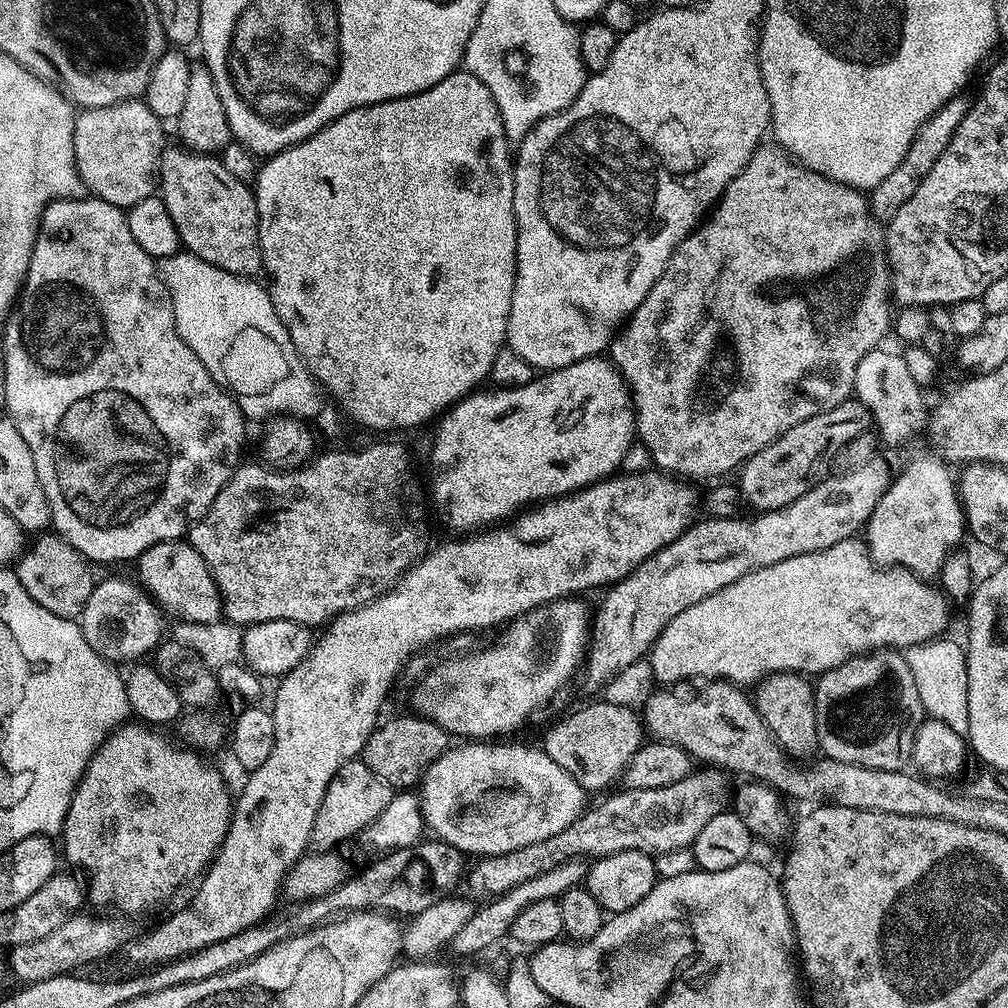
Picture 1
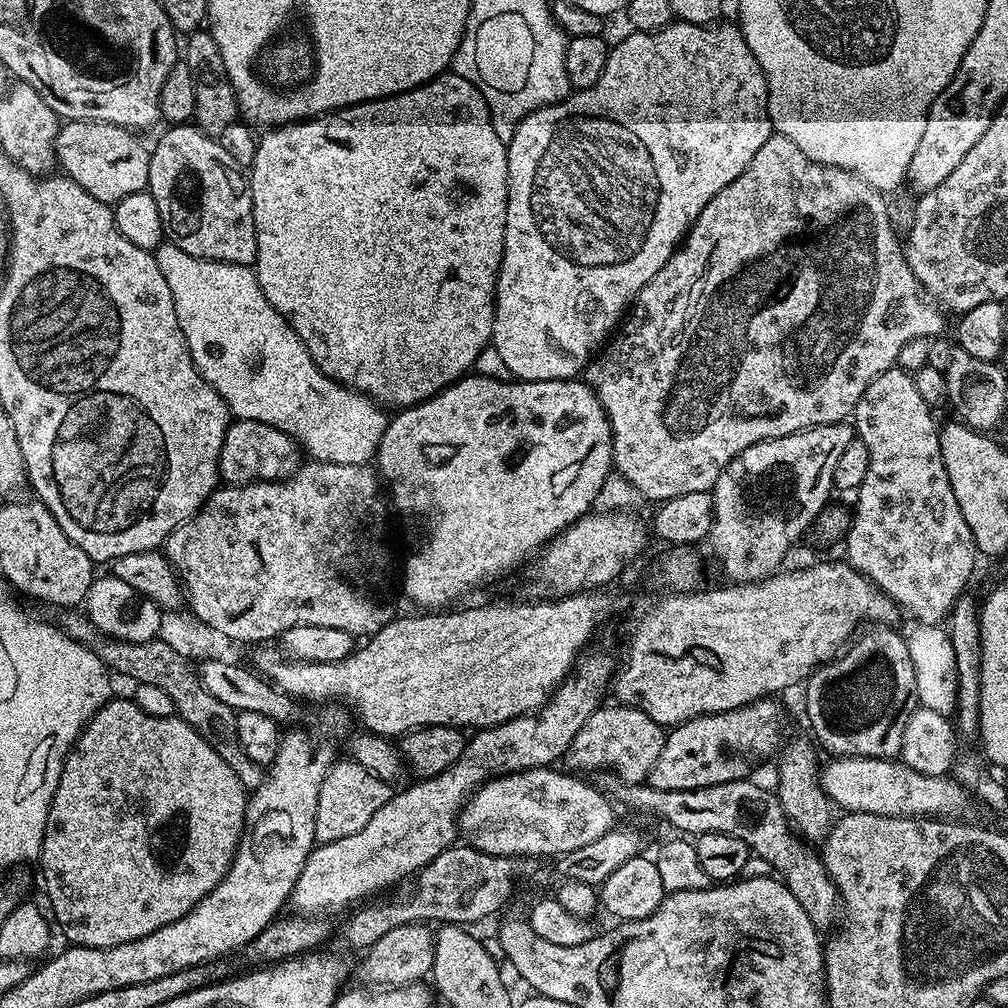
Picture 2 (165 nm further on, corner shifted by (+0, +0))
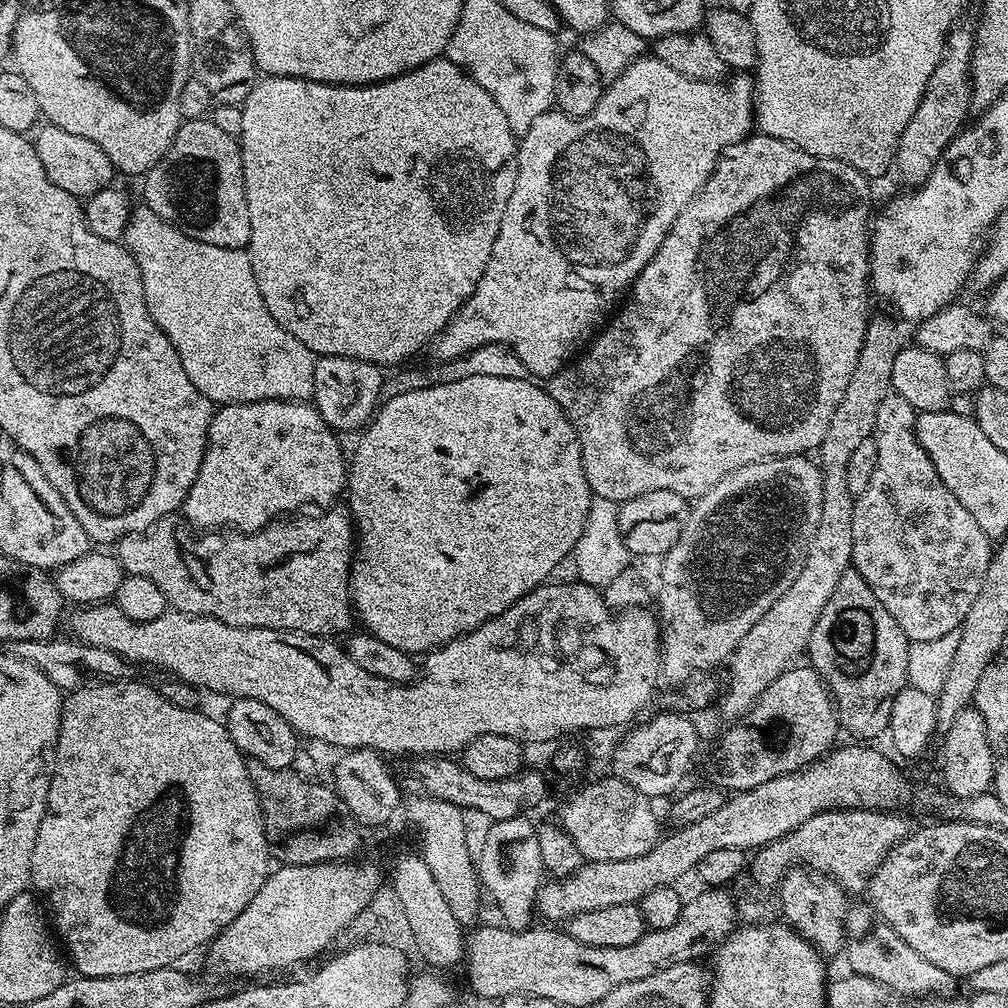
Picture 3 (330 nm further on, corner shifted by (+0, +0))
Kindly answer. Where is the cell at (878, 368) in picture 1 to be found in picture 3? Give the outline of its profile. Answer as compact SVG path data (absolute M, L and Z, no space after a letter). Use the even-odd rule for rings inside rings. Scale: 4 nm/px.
M889 394L882 406L878 406L878 418L872 431L872 439L878 446L878 466L874 466L874 474L866 490L855 497L854 523L850 534L851 567L866 578L866 586L874 590L874 598L890 610L894 622L902 626L909 641L930 642L934 638L942 638L942 634L955 633L964 623L970 606L974 606L974 598L978 598L978 590L982 590L994 544L982 526L970 518L970 510L966 510L966 506L950 494L934 462L918 442L917 415L906 398L895 394Z

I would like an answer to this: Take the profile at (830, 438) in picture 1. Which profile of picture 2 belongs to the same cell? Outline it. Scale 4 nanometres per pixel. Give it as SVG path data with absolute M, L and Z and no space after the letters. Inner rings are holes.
M851 423L819 424L806 430L798 430L794 434L786 434L782 438L763 440L738 454L722 470L718 482L713 486L713 523L706 537L706 545L712 551L720 572L728 582L752 584L755 580L764 580L781 571L788 551L800 540L803 532L807 533L815 523L816 515L826 507L834 489L834 466L842 450L850 446L854 438Z

